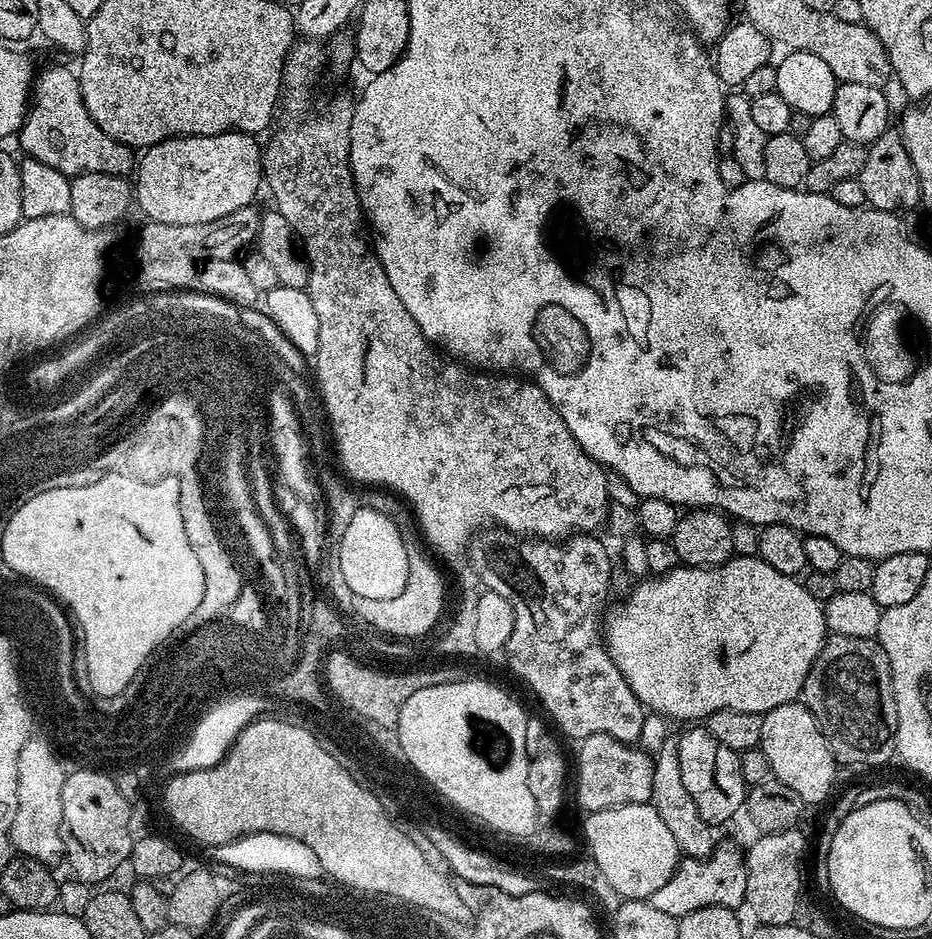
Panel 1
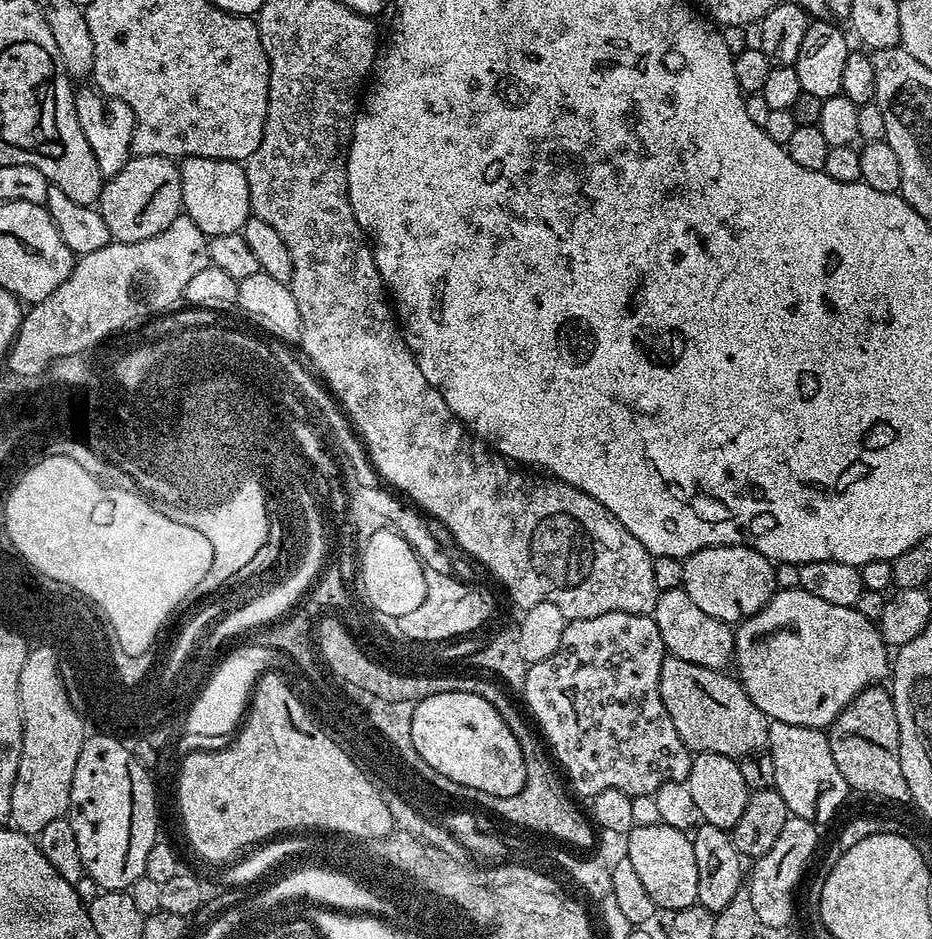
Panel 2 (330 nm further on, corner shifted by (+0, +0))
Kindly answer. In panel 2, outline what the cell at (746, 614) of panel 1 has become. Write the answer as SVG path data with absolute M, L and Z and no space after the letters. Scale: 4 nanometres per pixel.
M800 588L779 589L770 598L770 602L758 614L751 616L749 620L740 621L734 632L736 650L734 653L734 668L737 668L738 679L746 694L762 710L769 721L790 722L794 726L806 726L807 728L827 729L834 722L837 714L848 705L851 700L863 689L873 687L877 682L889 675L890 672L890 648L880 636L880 629L873 621L862 618L856 607L830 606L830 602L822 602L822 598L814 598L814 594L806 594Z

